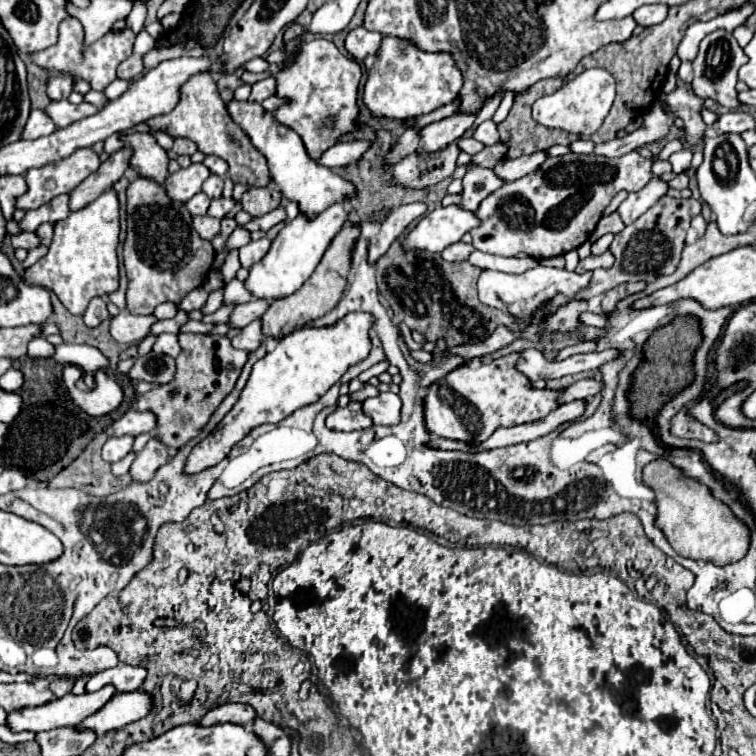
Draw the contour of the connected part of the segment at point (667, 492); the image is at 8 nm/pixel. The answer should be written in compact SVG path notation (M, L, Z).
M656 458L644 466L644 484L656 492L658 528L666 534L670 546L684 558L708 560L716 566L738 562L750 548L750 528L734 516L734 512L718 500L706 484L688 478L666 458Z

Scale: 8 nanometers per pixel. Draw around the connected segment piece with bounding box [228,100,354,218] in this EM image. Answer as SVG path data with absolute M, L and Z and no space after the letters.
M232 100L228 104L228 112L234 118L234 122L240 124L242 130L250 136L252 144L266 156L272 182L280 188L282 196L286 200L298 202L300 212L304 212L308 218L314 218L318 212L326 210L334 202L344 202L354 192L354 186L348 180L344 180L340 174L336 174L334 170L322 168L318 162L310 160L306 156L302 138L294 130L286 128L284 124L278 124L274 120L274 114L264 112L264 108L258 102Z

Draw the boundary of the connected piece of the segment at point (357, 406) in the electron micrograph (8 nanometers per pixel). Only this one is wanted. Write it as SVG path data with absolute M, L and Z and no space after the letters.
M350 400L348 406L336 408L328 418L326 426L330 430L342 430L342 432L352 432L352 430L366 430L372 426L372 418L368 418L362 412L362 402Z

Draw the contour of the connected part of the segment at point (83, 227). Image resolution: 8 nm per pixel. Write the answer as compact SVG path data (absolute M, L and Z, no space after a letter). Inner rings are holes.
M110 188L54 226L48 254L26 270L24 280L26 284L42 284L50 288L72 314L84 314L94 296L106 296L118 290L118 236L120 206L116 190Z

